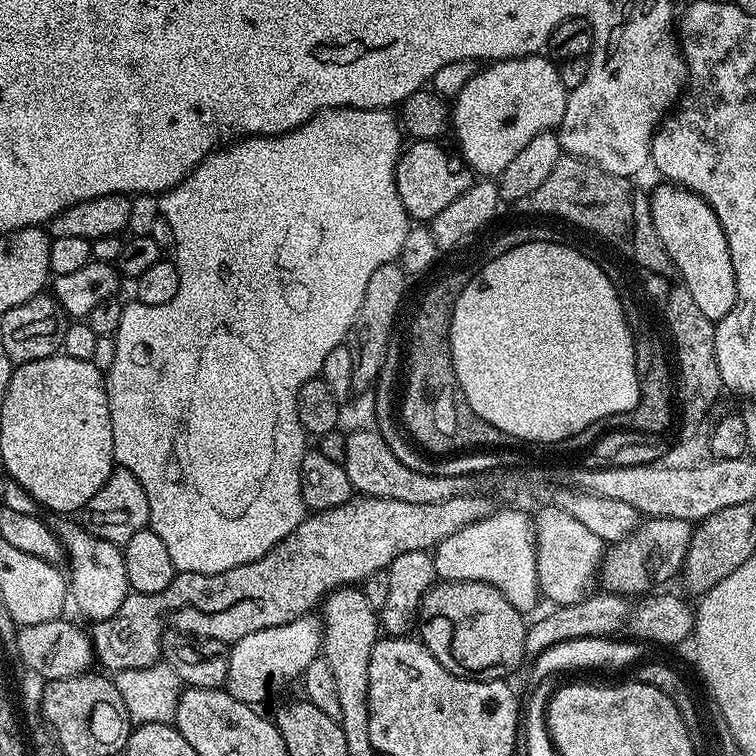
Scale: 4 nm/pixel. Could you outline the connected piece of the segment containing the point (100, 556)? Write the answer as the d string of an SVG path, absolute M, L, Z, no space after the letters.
M64 524L58 530L58 540L62 545L66 564L72 567L70 572L70 600L88 620L103 622L111 620L125 607L124 599L130 596L124 554L119 547L111 544L111 539L76 524Z

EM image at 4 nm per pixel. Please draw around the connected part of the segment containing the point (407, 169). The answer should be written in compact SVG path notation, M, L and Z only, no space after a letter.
M418 140L408 145L401 151L400 160L396 164L396 185L398 186L398 198L402 198L402 206L408 211L409 217L416 222L430 222L450 202L454 202L463 196L474 183L474 173L463 159L455 151L447 152L443 143L434 140Z

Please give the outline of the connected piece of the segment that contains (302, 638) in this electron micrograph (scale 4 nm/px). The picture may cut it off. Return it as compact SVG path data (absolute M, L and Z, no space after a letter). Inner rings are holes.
M308 618L292 620L282 626L274 626L266 630L258 630L254 634L246 634L246 638L235 641L227 649L227 673L226 673L226 692L233 701L239 702L244 706L259 705L259 700L264 700L268 696L268 687L271 684L280 684L283 680L288 680L291 676L299 677L321 655L322 642L320 639L319 629L308 621Z

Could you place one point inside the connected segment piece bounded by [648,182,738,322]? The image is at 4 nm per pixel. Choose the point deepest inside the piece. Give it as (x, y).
(693, 238)

